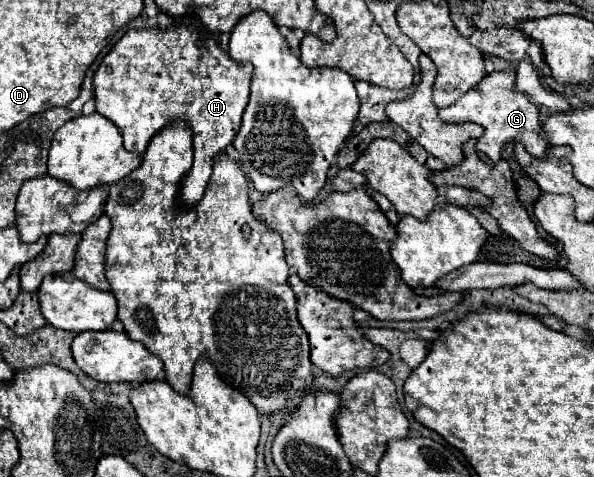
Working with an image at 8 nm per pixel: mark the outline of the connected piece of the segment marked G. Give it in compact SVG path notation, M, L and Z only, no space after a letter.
M515 70L505 72L491 72L471 88L465 96L461 96L455 104L439 110L439 118L447 124L461 124L461 122L475 122L485 128L485 134L477 140L477 150L491 158L495 164L501 160L501 150L507 142L519 140L525 150L535 158L547 158L549 144L539 136L539 108L523 96L515 86Z

